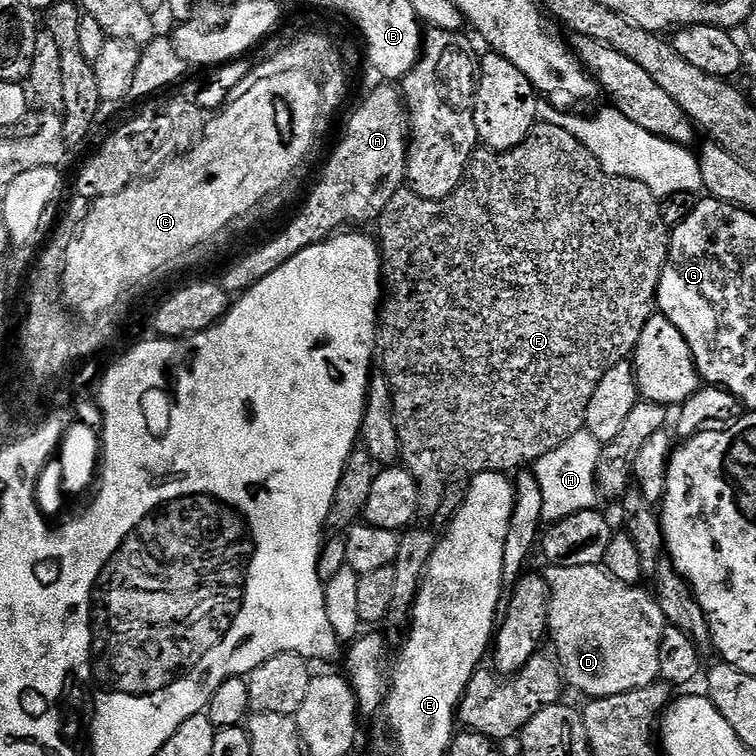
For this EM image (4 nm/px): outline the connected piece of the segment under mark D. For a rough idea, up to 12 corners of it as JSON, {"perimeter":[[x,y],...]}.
{"perimeter":[[547,569],[548,630],[588,698],[660,680],[655,595]]}

